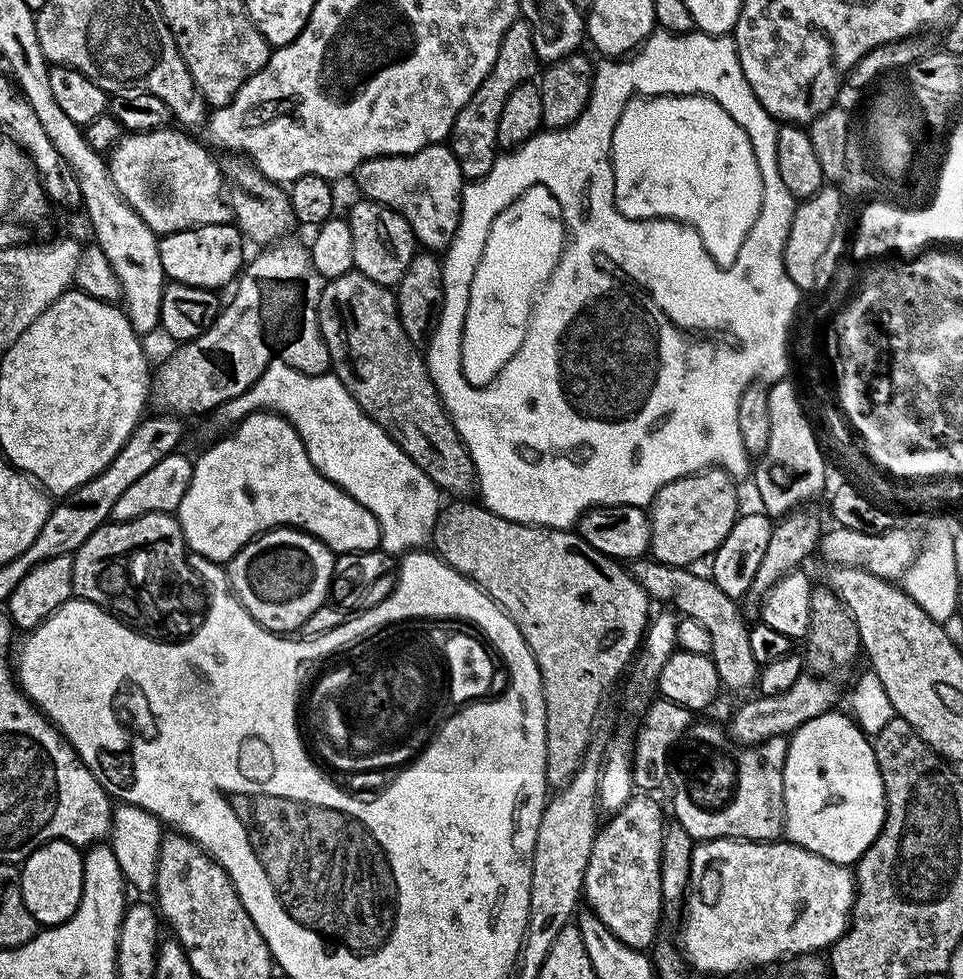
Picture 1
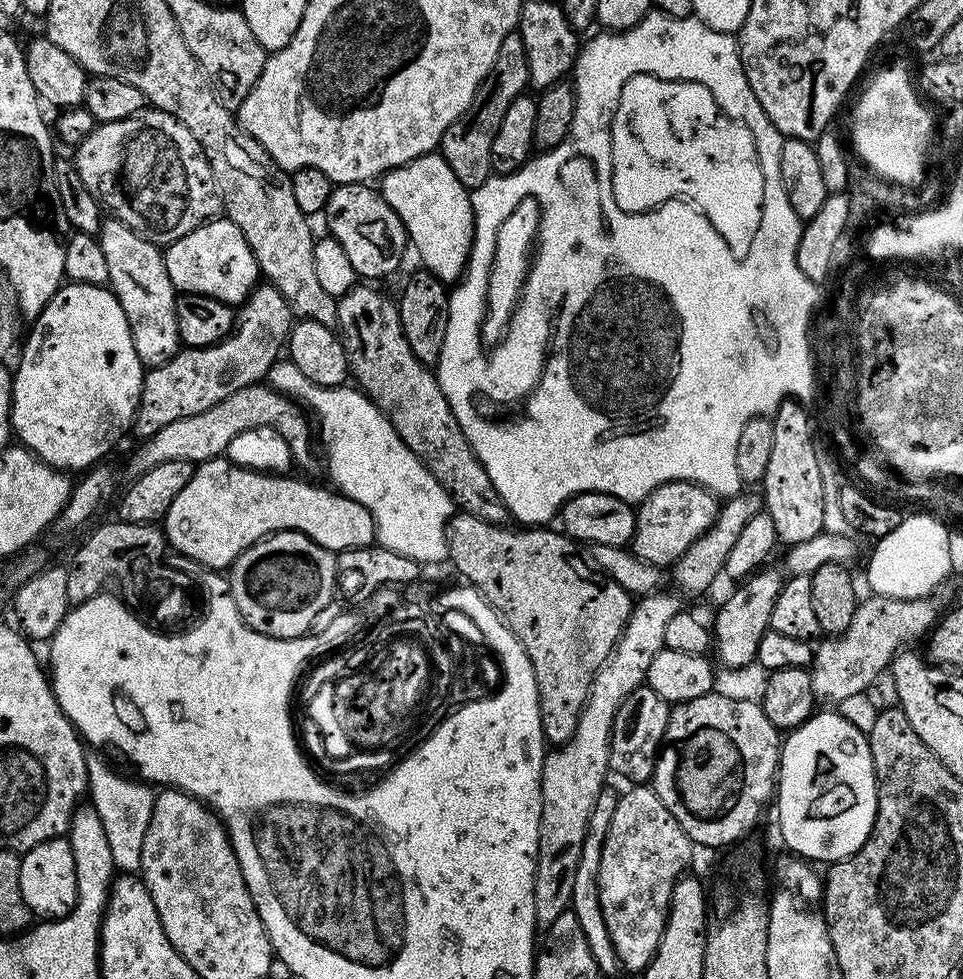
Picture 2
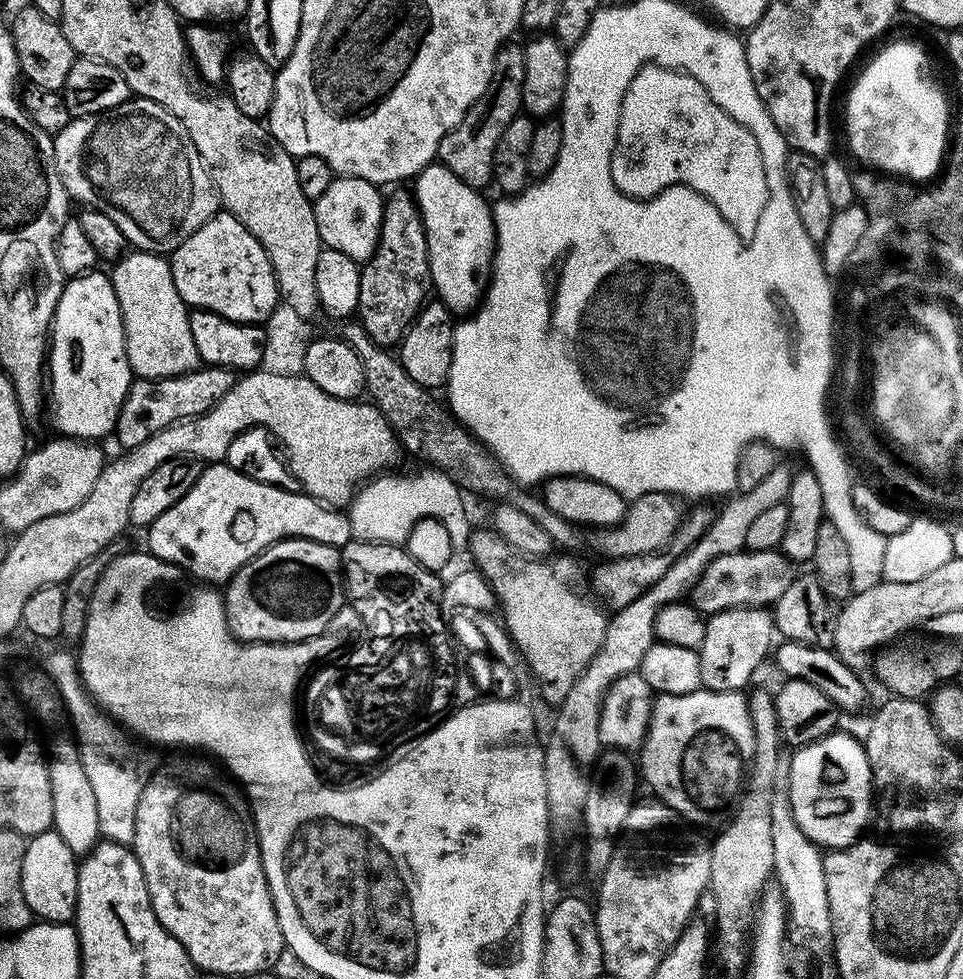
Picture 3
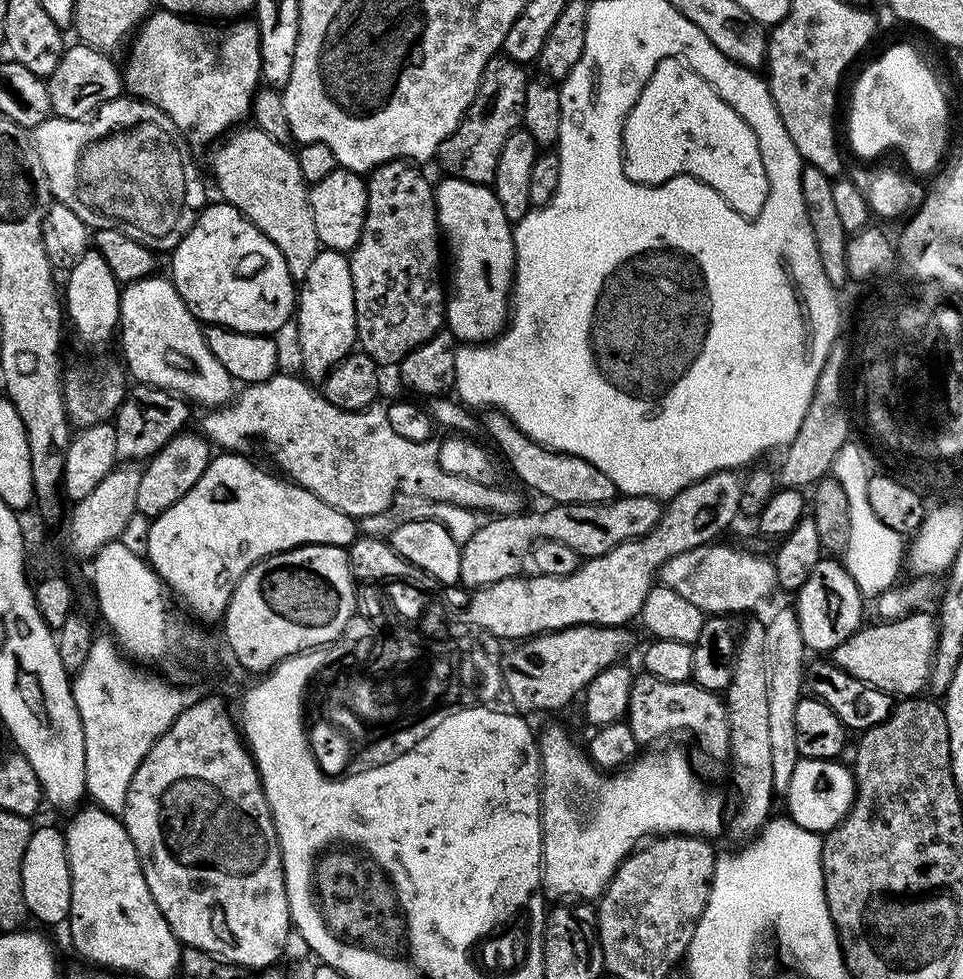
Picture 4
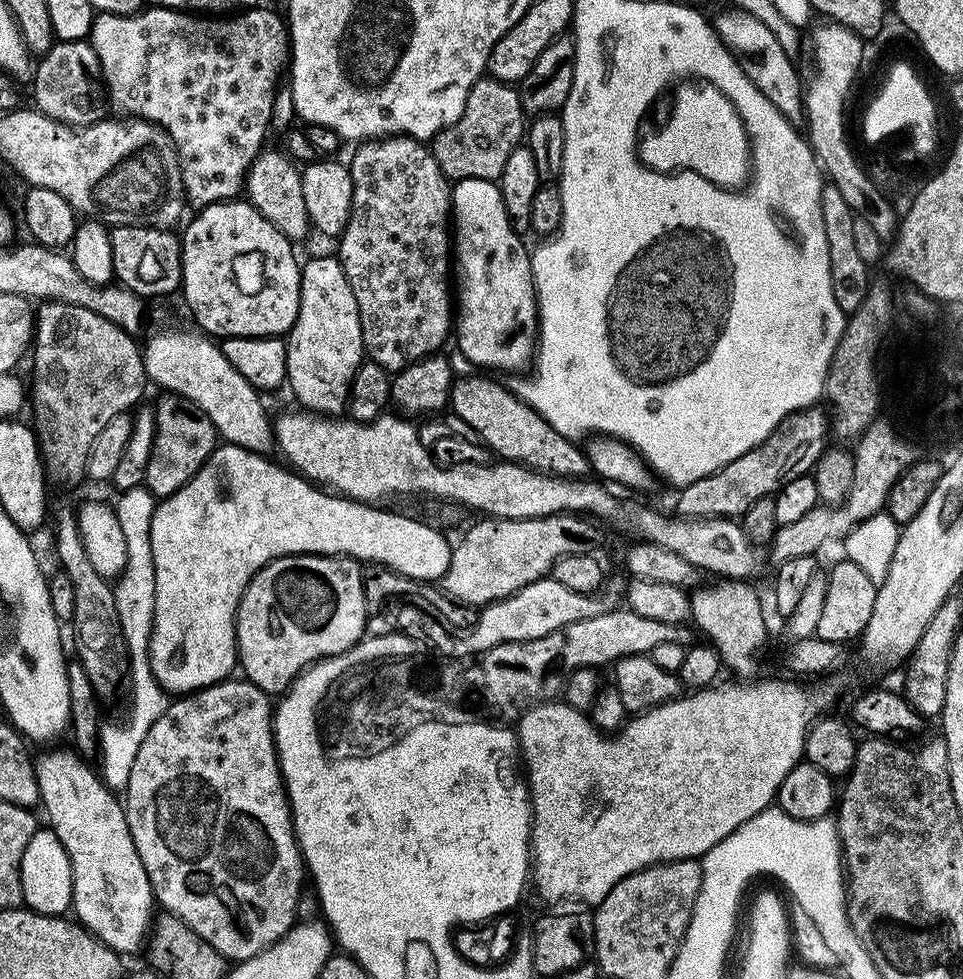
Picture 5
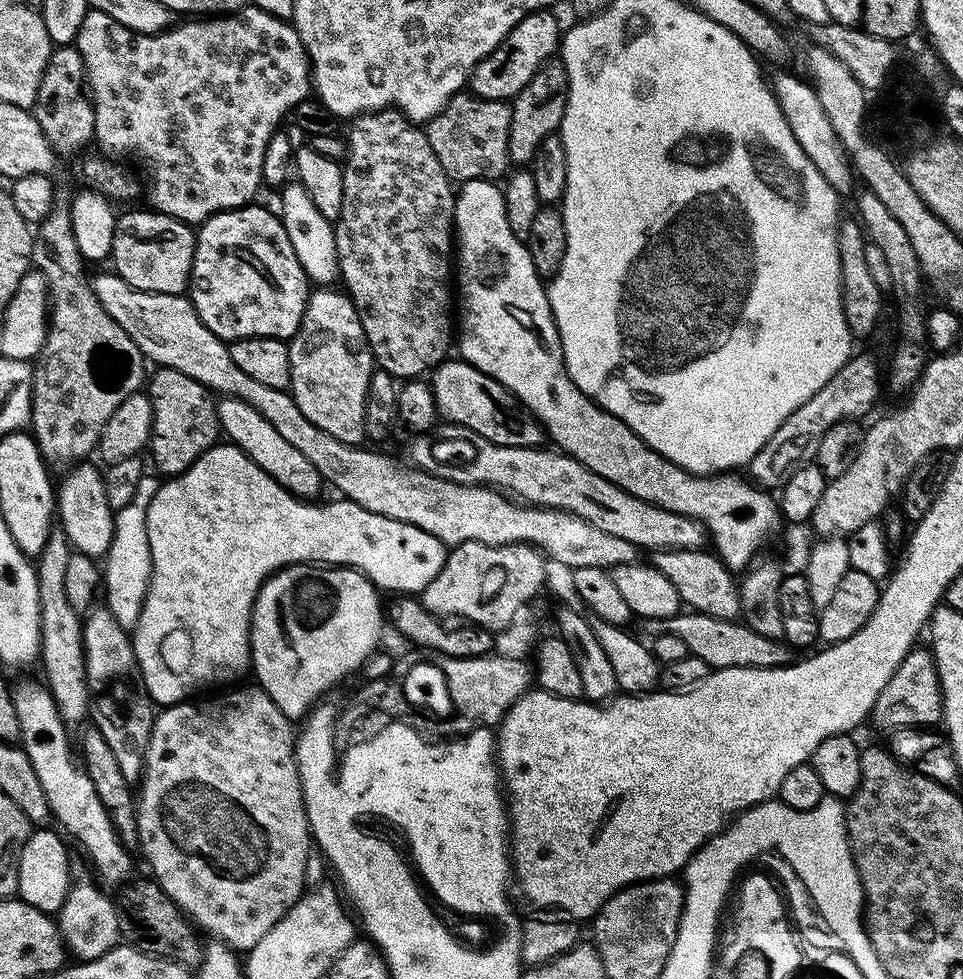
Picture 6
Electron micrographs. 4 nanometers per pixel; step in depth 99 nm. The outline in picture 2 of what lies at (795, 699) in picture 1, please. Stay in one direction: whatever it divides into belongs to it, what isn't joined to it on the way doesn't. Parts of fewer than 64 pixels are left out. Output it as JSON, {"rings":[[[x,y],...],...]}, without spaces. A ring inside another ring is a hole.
{"rings":[[[869,595],[870,598],[859,601],[851,618],[850,626],[844,633],[827,637],[826,640],[814,650],[813,663],[810,671],[812,673],[812,688],[815,690],[817,699],[842,702],[856,697],[868,689],[884,671],[891,665],[896,653],[906,644],[923,633],[924,635],[939,621],[944,606],[937,599],[937,595],[925,596],[922,599],[892,599],[886,596]]]}

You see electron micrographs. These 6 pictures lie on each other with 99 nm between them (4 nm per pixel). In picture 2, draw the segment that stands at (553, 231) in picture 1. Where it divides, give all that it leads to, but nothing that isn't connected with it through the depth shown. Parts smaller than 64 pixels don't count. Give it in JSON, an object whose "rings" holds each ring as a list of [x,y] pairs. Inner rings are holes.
{"rings":[[[534,198],[523,200],[498,230],[496,255],[492,258],[488,273],[488,303],[484,309],[484,325],[481,328],[485,345],[495,345],[508,330],[512,315],[516,313],[516,304],[520,301],[520,293],[524,290],[524,279],[528,276],[530,257],[539,231],[540,203]]]}

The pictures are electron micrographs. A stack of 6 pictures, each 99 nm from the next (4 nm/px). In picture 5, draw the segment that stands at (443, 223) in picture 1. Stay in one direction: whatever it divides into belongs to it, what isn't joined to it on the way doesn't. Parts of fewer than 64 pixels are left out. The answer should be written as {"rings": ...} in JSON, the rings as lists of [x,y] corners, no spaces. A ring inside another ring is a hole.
{"rings":[[[470,178],[469,180],[458,180],[451,185],[452,190],[452,211],[450,213],[450,224],[454,229],[454,344],[458,347],[459,355],[467,358],[469,365],[478,367],[480,370],[490,370],[486,368],[501,368],[504,372],[512,372],[515,368],[520,368],[524,363],[531,361],[536,347],[536,337],[538,335],[538,313],[536,310],[536,287],[532,281],[532,258],[529,249],[524,249],[521,233],[512,229],[510,218],[506,214],[506,206],[502,202],[499,183],[490,180],[479,180]]]}

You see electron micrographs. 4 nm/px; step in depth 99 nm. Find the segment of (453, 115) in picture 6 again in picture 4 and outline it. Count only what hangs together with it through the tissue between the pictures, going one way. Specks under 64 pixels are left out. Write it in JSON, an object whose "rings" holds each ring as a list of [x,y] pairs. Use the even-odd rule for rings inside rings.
{"rings":[[[503,54],[494,55],[490,62],[486,62],[486,70],[482,70],[475,98],[458,122],[454,134],[447,136],[436,151],[435,159],[440,160],[444,174],[454,180],[491,185],[494,170],[498,170],[498,154],[502,154],[506,138],[521,131],[524,123],[526,90],[530,83],[528,71],[525,65],[515,64]]]}

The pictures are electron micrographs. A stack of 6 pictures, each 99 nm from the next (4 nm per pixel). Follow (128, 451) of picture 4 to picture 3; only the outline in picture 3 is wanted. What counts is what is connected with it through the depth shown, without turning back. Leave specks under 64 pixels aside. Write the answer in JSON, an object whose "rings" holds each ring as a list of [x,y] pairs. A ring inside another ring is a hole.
{"rings":[[[211,366],[198,367],[184,376],[162,376],[159,380],[133,379],[118,414],[114,440],[120,443],[121,449],[133,448],[146,442],[150,434],[166,430],[166,426],[189,420],[191,416],[201,416],[230,391],[233,383],[233,369]]]}

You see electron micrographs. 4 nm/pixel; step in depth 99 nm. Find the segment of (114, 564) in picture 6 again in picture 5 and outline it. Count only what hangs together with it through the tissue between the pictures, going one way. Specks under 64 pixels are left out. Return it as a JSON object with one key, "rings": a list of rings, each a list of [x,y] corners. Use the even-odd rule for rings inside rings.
{"rings":[[[143,486],[120,492],[117,497],[114,511],[126,542],[126,566],[115,581],[112,593],[118,606],[118,622],[128,647],[132,701],[128,704],[128,717],[125,720],[101,723],[98,775],[109,788],[123,790],[130,782],[130,769],[134,767],[134,758],[138,758],[138,746],[142,746],[142,738],[146,738],[150,726],[162,718],[170,703],[170,696],[154,678],[148,657],[150,634],[154,626],[154,550],[150,550],[150,522],[154,518],[158,500],[150,489]]]}

